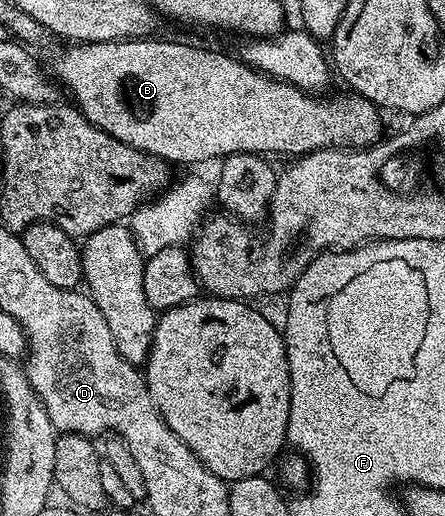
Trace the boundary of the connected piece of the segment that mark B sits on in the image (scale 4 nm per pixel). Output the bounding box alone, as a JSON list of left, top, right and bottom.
[53,39,382,165]

